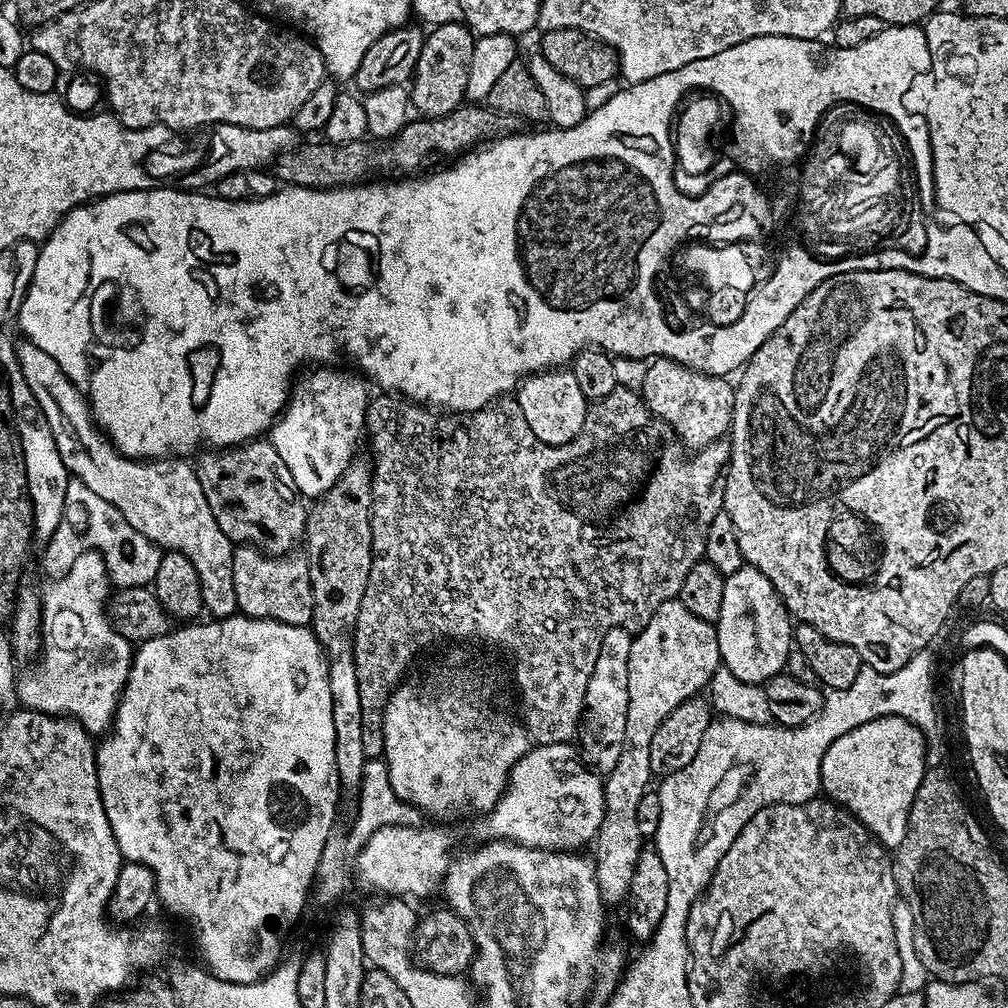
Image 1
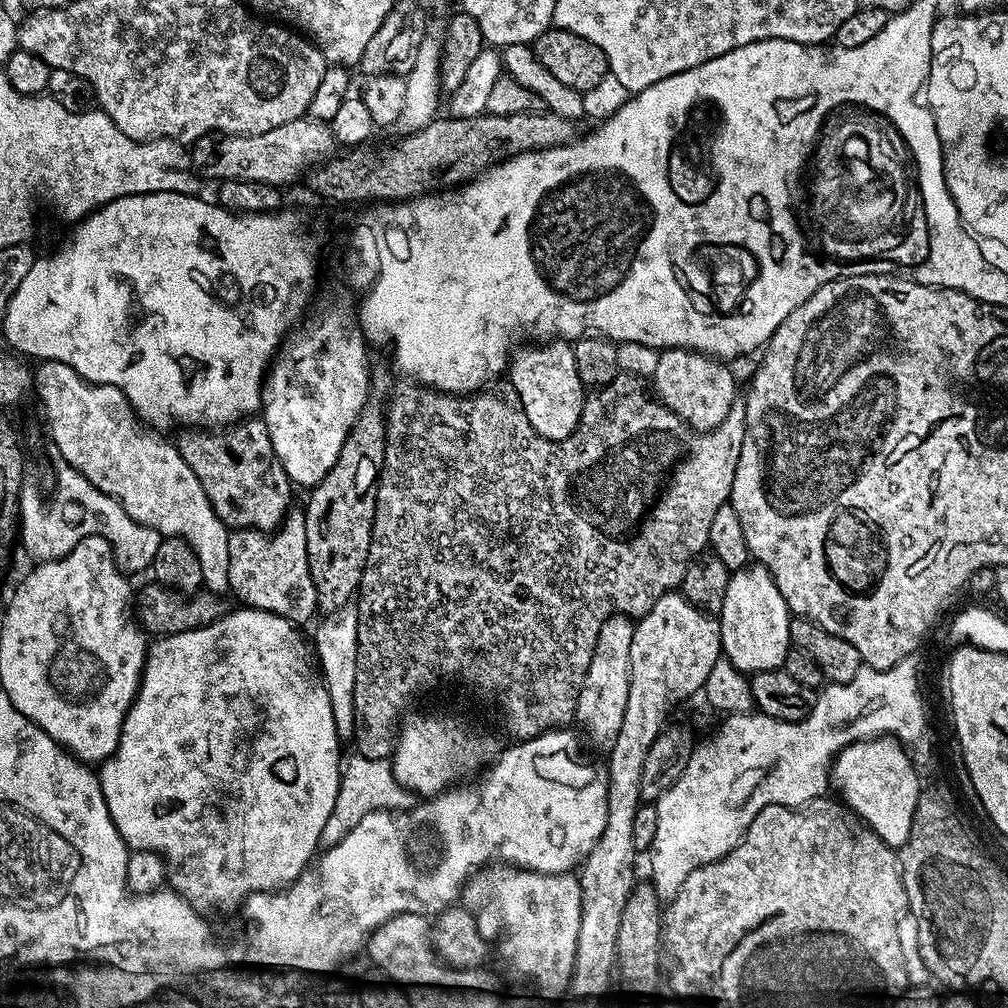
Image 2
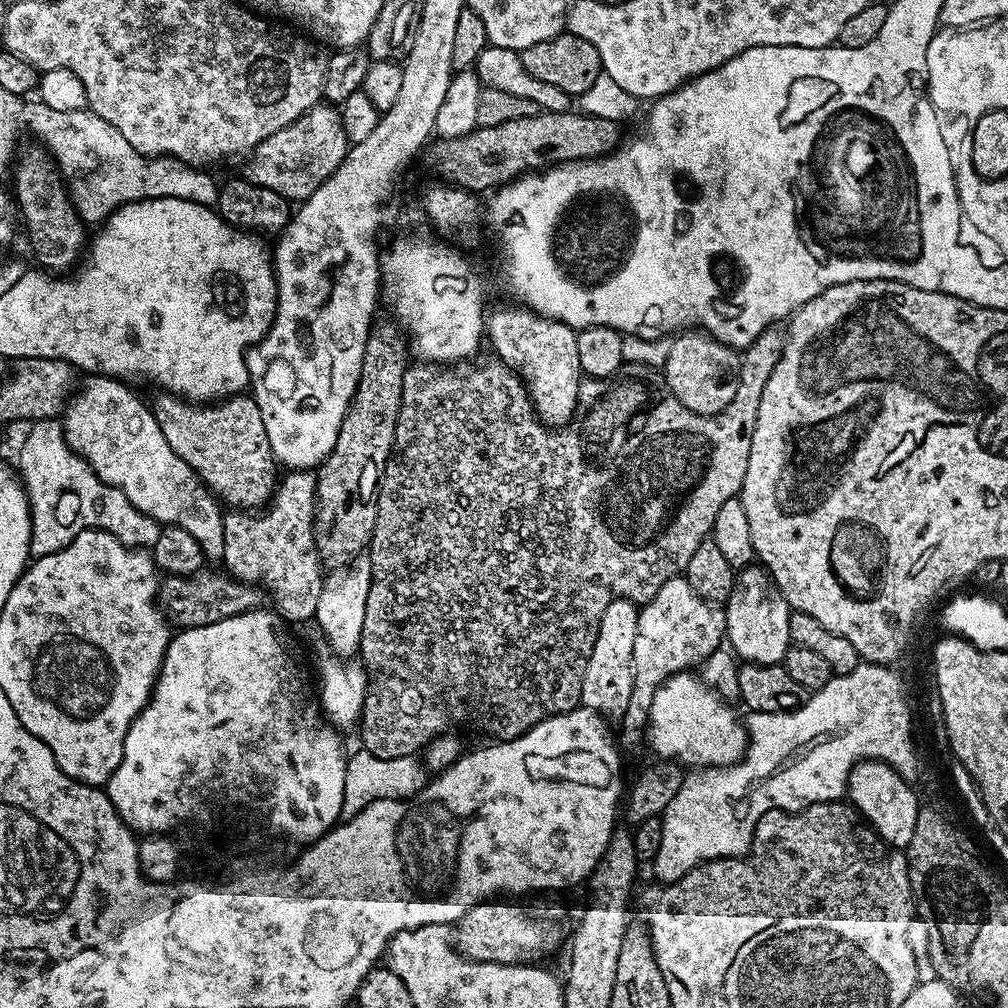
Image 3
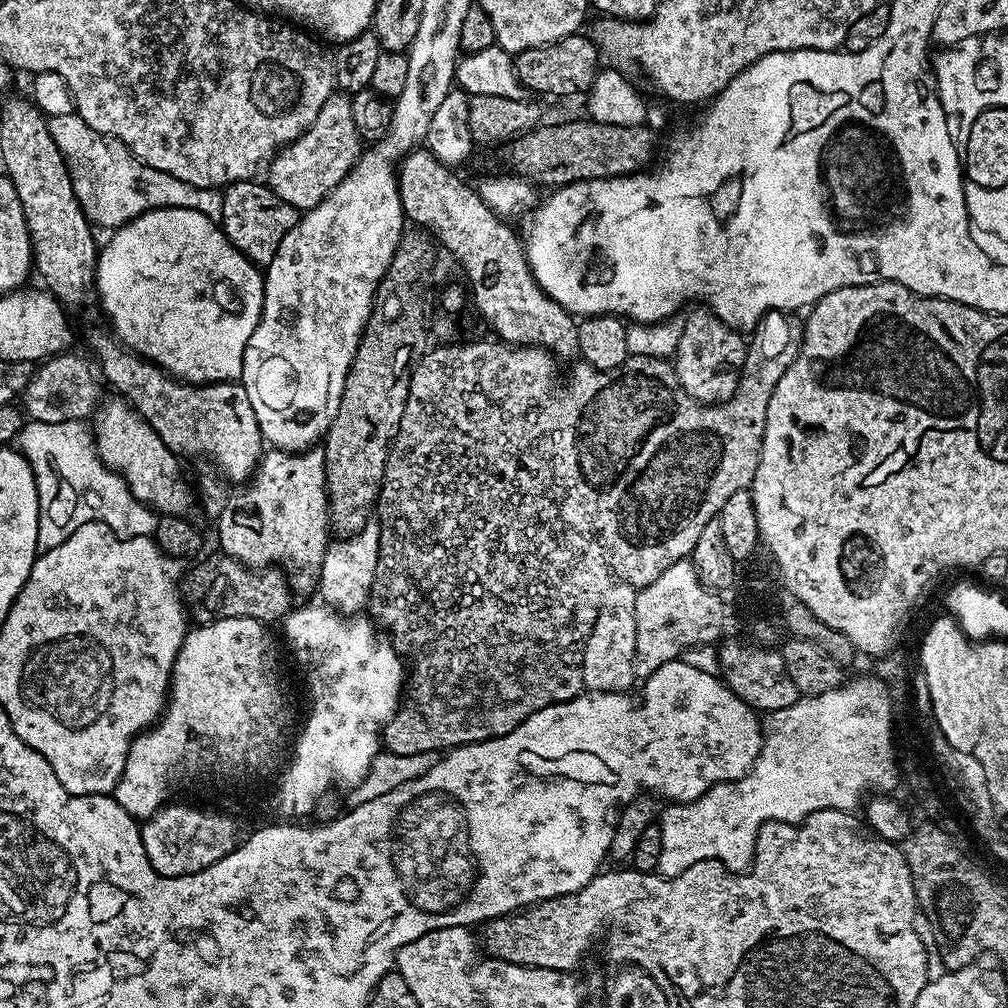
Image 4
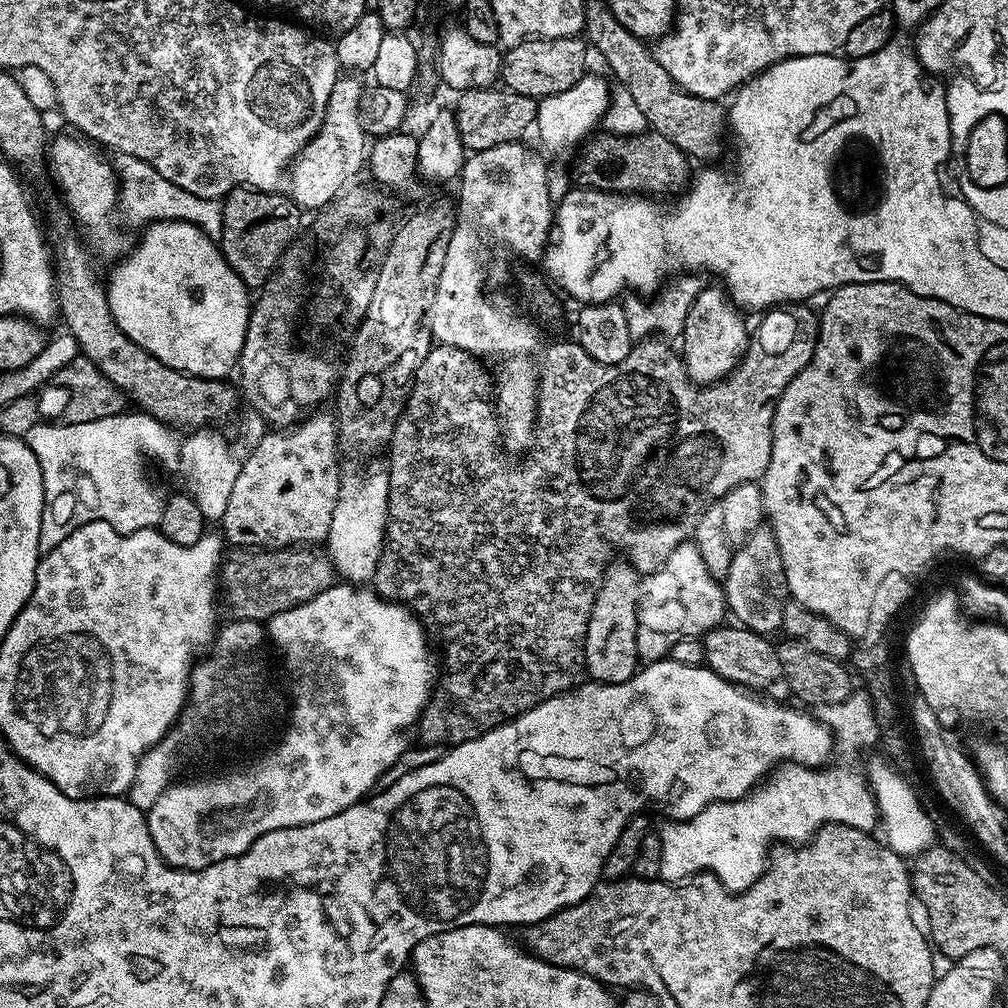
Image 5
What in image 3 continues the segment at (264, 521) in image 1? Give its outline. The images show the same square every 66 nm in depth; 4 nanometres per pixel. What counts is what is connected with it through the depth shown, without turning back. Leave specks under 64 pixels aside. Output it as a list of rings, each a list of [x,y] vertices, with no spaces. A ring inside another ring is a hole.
[[[175,394],[163,395],[151,405],[158,426],[162,426],[170,450],[192,467],[205,489],[232,510],[256,510],[267,505],[278,488],[278,461],[272,455],[262,410],[258,410],[251,395],[237,394],[203,406]]]

